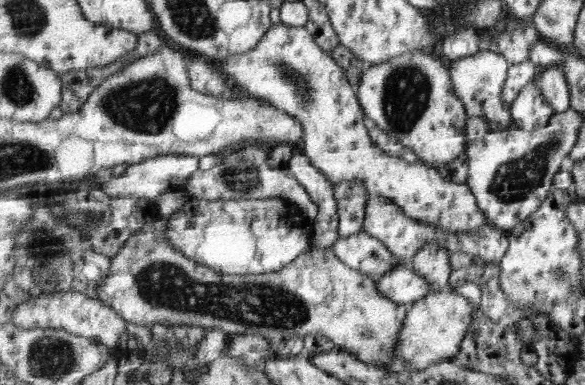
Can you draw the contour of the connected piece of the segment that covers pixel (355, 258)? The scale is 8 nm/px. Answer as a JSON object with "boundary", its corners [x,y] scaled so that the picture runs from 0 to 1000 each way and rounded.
{"boundary":[[[622,595],[598,616],[579,613],[568,644],[588,683],[621,712],[656,714],[682,688],[656,629]]]}

